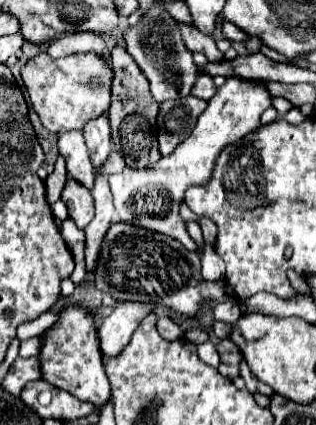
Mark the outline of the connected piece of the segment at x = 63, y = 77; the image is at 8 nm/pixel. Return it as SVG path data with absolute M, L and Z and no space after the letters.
M41 52L21 68L21 78L33 110L49 132L59 134L67 130L83 130L91 118L105 114L109 108L111 68L93 52L73 54L59 60Z

